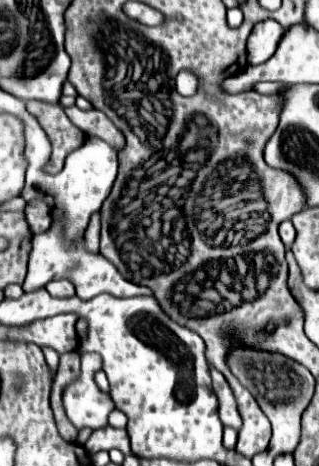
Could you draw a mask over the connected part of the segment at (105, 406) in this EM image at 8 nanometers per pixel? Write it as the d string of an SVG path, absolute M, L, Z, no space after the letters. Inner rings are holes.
M82 355L80 375L64 387L64 411L76 429L102 429L108 425L108 415L114 409L114 401L108 393L102 393L94 381L94 373L100 367L102 361L98 355Z

